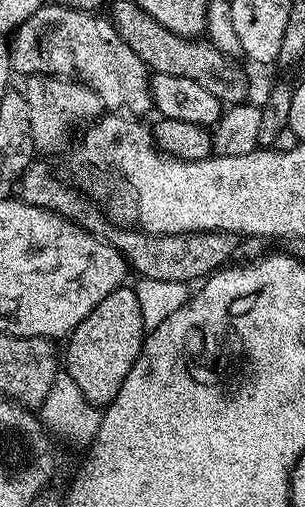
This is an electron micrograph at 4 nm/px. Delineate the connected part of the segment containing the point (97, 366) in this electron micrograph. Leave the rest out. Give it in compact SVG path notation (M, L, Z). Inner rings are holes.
M123 287L112 291L108 299L101 301L98 306L76 326L74 332L69 334L64 349L64 371L72 377L73 382L80 387L84 398L97 407L111 405L124 383L128 379L128 371L132 371L132 363L140 355L142 345L146 341L147 329L144 327L144 318L140 315L140 299L136 299L133 287Z

